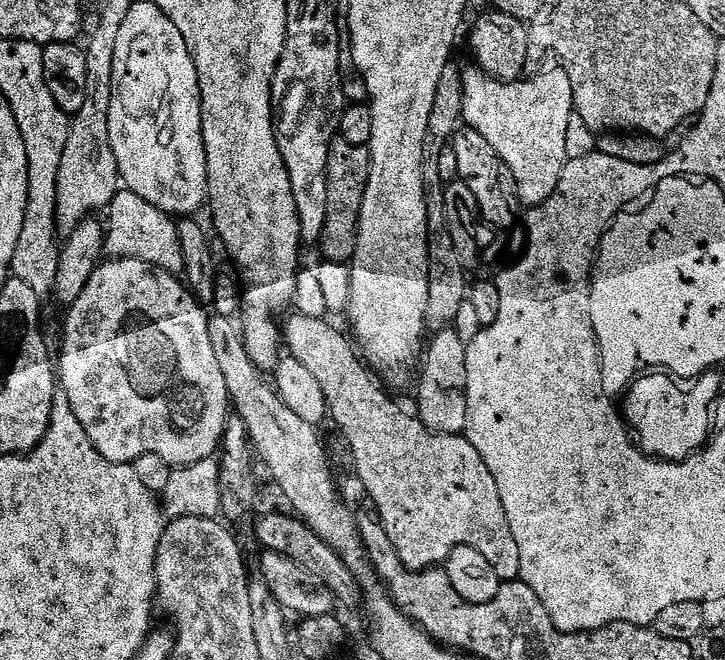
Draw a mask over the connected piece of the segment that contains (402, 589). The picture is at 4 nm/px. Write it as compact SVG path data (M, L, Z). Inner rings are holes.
M370 506L361 507L357 511L356 524L359 526L359 534L363 551L366 553L375 575L388 586L390 598L400 611L410 620L421 627L438 644L444 638L454 640L456 634L462 634L468 624L470 605L462 602L453 604L454 596L448 587L450 580L448 573L442 568L431 568L421 573L414 573L402 567L400 558L391 546L389 535L382 526L381 516Z

